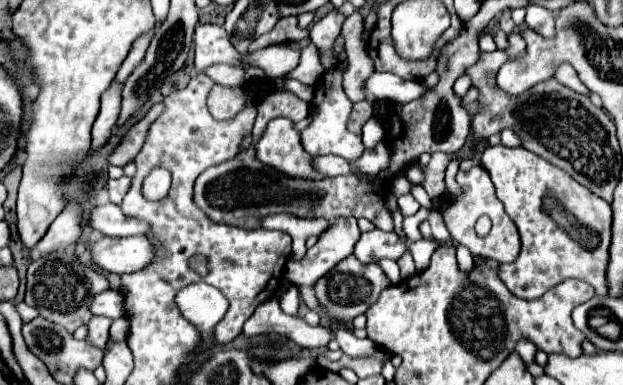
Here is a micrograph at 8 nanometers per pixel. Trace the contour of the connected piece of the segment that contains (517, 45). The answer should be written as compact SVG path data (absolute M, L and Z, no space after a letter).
M512 32L510 36L508 36L508 42L510 42L510 46L508 46L508 50L506 52L510 52L510 56L516 56L518 52L522 52L524 50L524 38L522 36L518 36L520 32Z

